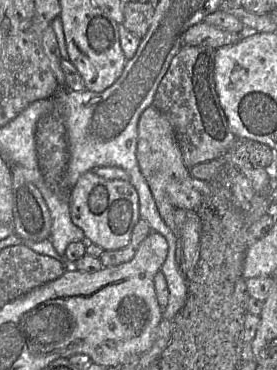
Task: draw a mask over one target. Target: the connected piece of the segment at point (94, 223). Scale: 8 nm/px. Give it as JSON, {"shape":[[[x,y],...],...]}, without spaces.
{"shape":[[[92,171],[80,176],[69,190],[69,206],[72,222],[85,235],[85,242],[96,244],[104,250],[118,250],[130,241],[134,226],[140,219],[139,199],[135,187],[125,180],[107,180]]]}

